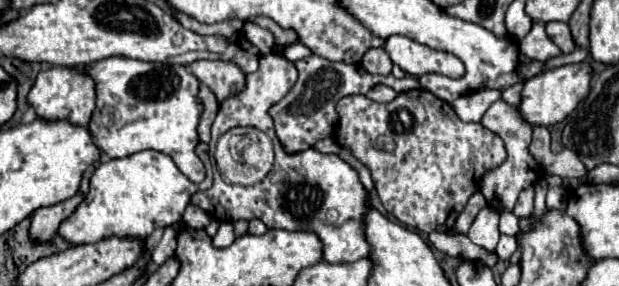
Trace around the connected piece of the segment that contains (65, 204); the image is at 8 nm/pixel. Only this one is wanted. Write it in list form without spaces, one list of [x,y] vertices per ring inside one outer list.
[[[78,191],[74,197],[56,203],[52,207],[40,207],[34,215],[32,215],[32,227],[30,227],[30,237],[38,239],[38,241],[50,241],[56,235],[56,229],[60,225],[62,219],[66,219],[68,215],[74,213],[76,205],[80,205],[80,201],[84,199],[84,195]]]

